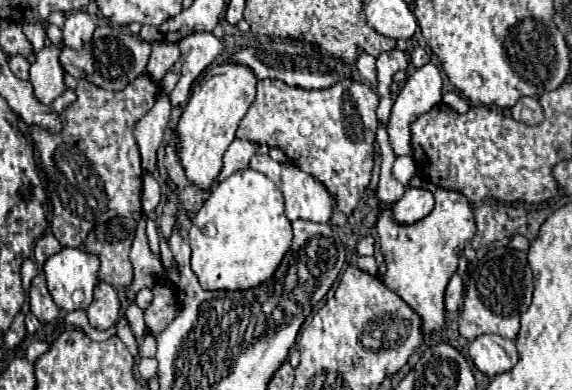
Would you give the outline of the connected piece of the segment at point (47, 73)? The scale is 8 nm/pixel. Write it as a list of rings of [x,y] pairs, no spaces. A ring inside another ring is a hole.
[[[46,46],[36,54],[36,62],[30,66],[30,84],[34,86],[34,96],[42,104],[50,104],[64,90],[64,70],[58,64],[56,50],[60,46]]]

